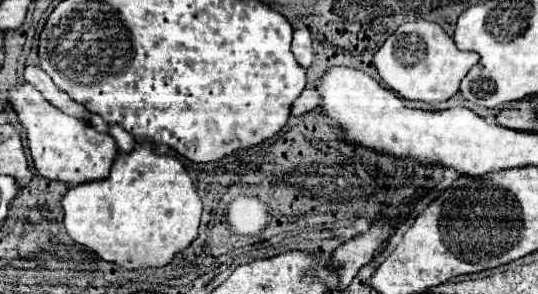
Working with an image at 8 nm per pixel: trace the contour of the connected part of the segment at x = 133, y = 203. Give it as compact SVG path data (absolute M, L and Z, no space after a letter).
M136 141L130 153L118 153L112 173L106 179L70 187L62 199L62 207L64 227L76 243L92 249L100 259L118 263L126 269L168 265L180 249L196 239L202 215L202 201L184 165L176 157L154 153L150 141Z

